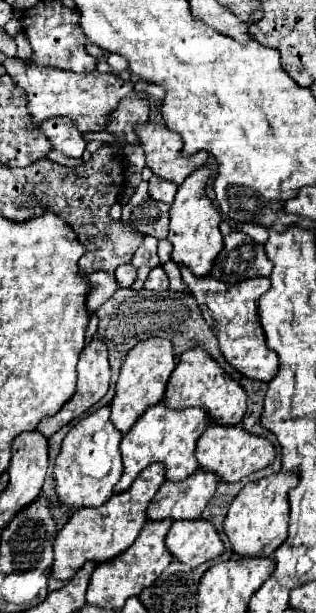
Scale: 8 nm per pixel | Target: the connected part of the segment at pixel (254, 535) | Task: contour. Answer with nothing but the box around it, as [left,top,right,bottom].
[222,471,298,557]

